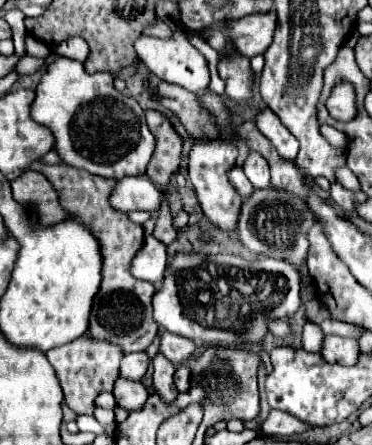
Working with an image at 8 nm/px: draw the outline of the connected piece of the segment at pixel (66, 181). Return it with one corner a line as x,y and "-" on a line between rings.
35,162
33,170
45,174
49,182
59,192
61,204
65,210
75,214
75,220
93,228
93,234
101,242
103,254
103,282
101,290
95,296
93,312
89,320
89,332
93,338
101,338
113,344
119,344
125,354
147,350
147,346
157,336
157,324
151,316
151,298
155,294
155,286
151,282
137,280
131,272
131,260
135,258
137,250
143,246
145,234
143,226
133,224
127,214
117,214
113,206
109,206
109,194
113,186
117,186
115,178
101,178
97,174
89,174
87,170
71,168
71,166
49,166

